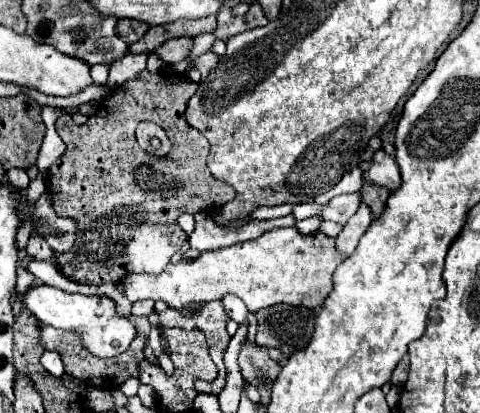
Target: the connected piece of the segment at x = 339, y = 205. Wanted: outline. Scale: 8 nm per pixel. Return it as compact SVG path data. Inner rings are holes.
M359 193L339 195L339 197L333 197L331 201L327 201L327 205L319 217L321 217L321 221L333 221L333 223L345 225L347 219L359 209L359 205L361 205Z

